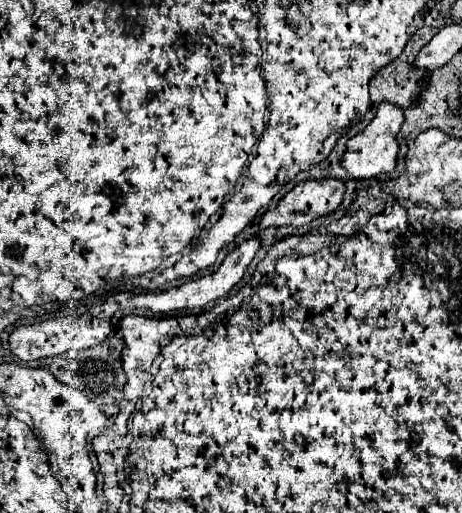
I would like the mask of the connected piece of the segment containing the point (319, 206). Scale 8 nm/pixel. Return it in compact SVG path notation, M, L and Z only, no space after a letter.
M312 179L298 183L286 197L278 201L274 209L262 215L260 229L306 225L320 215L332 213L344 195L344 183L340 179Z

